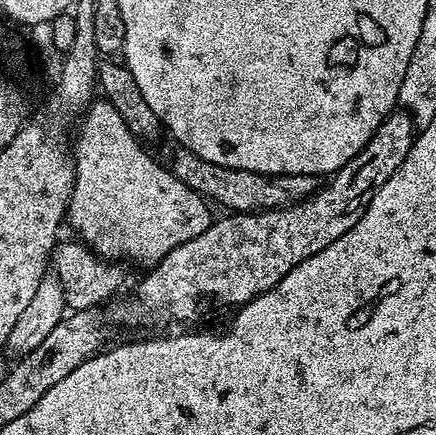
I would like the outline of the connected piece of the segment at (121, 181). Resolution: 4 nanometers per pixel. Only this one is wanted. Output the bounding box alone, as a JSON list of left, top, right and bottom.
[66,98,214,266]

